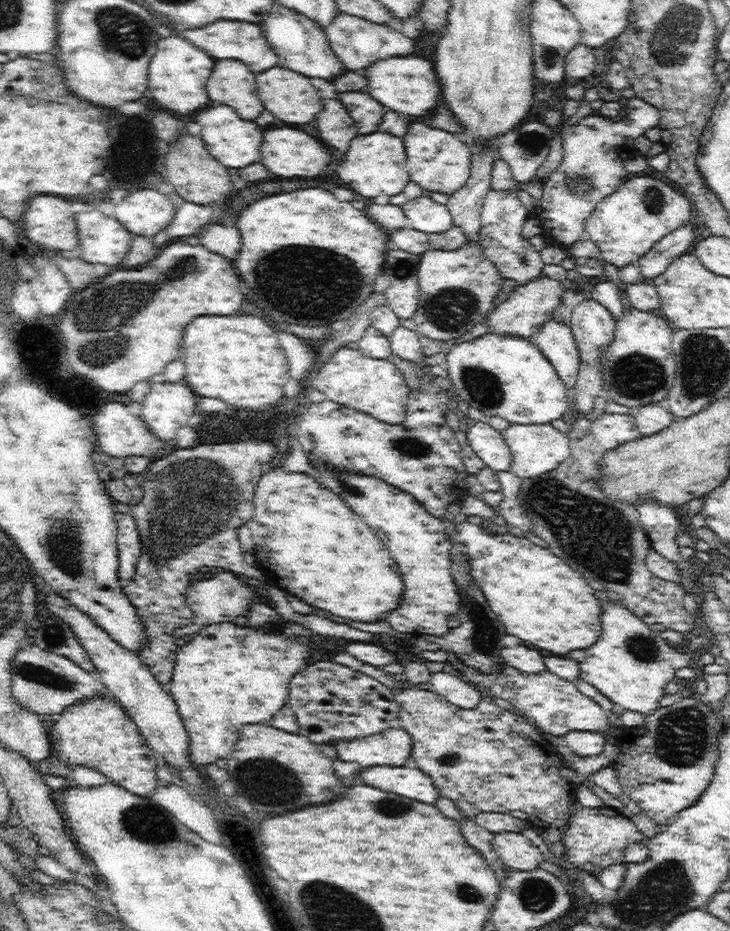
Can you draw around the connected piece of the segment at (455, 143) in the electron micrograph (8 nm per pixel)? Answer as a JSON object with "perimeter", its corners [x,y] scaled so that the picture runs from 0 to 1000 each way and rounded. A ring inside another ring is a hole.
{"perimeter":[[[570,131],[559,137],[559,144],[553,146],[553,157],[559,168],[562,193],[579,204],[616,209],[625,206],[645,188],[647,158],[627,150],[622,143],[616,144],[603,137],[589,137],[578,131]]]}

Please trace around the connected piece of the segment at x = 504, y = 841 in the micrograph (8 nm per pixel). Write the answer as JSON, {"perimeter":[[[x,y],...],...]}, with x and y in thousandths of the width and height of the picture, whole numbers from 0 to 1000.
{"perimeter":[[[710,893],[678,895],[674,909],[688,928],[704,934],[727,936],[744,925],[741,913]]]}

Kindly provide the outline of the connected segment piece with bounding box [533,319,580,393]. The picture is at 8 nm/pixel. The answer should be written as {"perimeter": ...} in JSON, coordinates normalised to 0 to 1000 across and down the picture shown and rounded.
{"perimeter":[[[753,343],[742,349],[730,364],[781,422],[789,412],[795,391],[793,376],[784,361],[781,347]]]}

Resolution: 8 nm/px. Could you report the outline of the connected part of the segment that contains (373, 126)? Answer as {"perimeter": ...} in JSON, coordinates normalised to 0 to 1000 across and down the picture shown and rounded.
{"perimeter":[[[500,98],[466,99],[466,110],[474,114],[490,137],[490,145],[515,142],[523,132],[529,116]]]}

